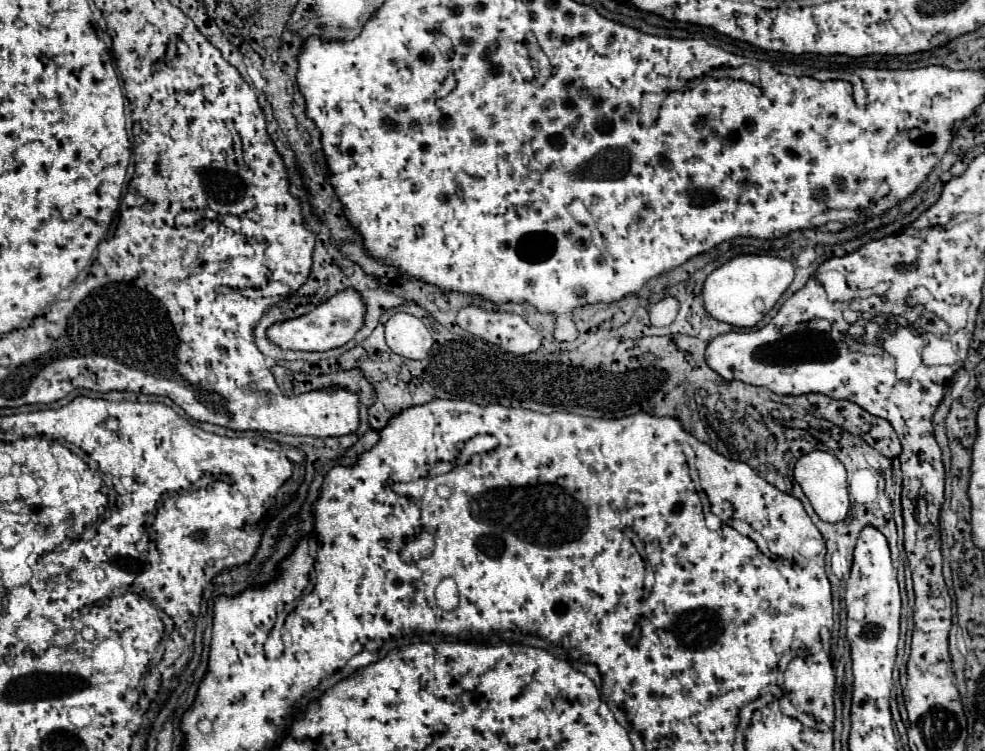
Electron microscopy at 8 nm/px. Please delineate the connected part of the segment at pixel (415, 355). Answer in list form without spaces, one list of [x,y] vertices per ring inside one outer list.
[[[395,313],[385,323],[385,339],[393,353],[407,359],[425,359],[431,351],[431,333],[413,315]]]

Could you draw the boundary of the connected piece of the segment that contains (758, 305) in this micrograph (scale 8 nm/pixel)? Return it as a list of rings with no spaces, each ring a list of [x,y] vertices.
[[[739,255],[715,269],[703,283],[703,303],[707,313],[733,327],[755,327],[779,301],[793,281],[795,267],[771,255]]]

